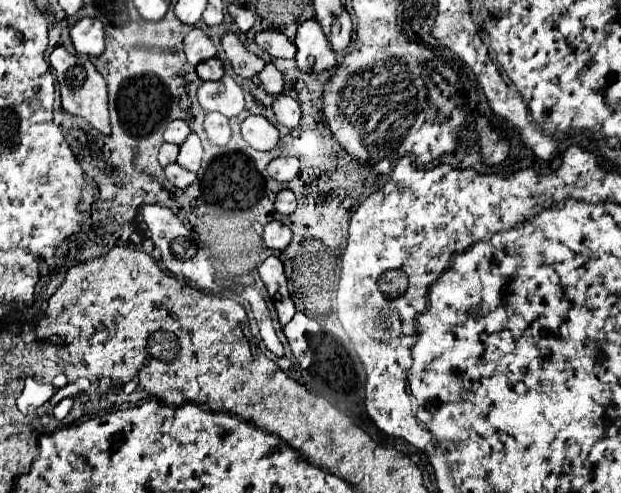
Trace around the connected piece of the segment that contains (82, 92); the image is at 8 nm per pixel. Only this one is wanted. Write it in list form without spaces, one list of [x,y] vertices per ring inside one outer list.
[[[64,46],[54,48],[50,54],[50,64],[56,70],[56,78],[60,82],[60,94],[62,94],[62,108],[68,114],[82,116],[86,122],[90,122],[96,130],[102,134],[110,134],[110,118],[108,118],[108,92],[106,82],[102,74],[96,70],[96,66],[86,56],[70,54]]]

